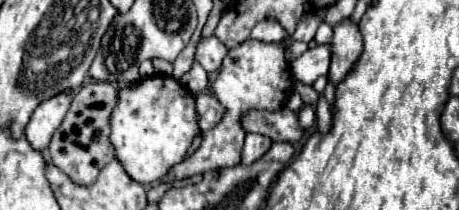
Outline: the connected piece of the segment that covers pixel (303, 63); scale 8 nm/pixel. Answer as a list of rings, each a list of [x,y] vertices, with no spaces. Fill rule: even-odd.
[[[318,45],[292,61],[292,73],[298,81],[312,85],[320,75],[328,75],[330,59],[332,59],[332,47]]]

